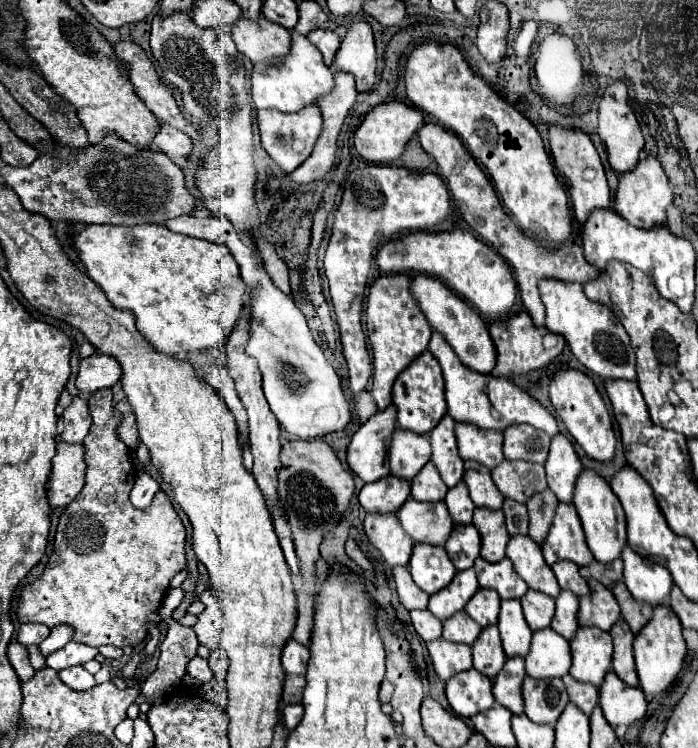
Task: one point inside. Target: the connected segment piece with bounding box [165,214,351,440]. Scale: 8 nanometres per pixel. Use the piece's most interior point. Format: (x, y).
(304, 392)

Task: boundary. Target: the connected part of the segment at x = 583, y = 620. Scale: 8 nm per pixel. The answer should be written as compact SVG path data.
M589 580L591 594L585 596L579 604L579 624L595 626L605 632L611 630L615 622L621 620L619 604L609 588L599 584L597 580Z

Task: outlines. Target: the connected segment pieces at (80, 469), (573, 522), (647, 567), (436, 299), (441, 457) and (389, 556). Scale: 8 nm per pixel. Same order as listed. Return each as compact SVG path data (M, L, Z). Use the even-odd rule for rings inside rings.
M65 440L57 442L53 470L49 476L49 504L51 508L65 508L75 500L85 484L85 446Z
M559 504L555 510L551 532L543 544L543 556L549 566L559 560L571 560L577 566L587 566L593 562L593 554L585 542L581 520L573 504Z
M629 546L623 548L621 554L623 560L623 580L629 592L633 594L635 600L645 602L649 606L661 606L671 594L673 580L667 568L661 564L651 564L649 560L641 558L637 552L633 552Z
M415 276L411 280L411 294L415 302L419 304L421 312L425 314L431 330L439 332L447 340L447 344L453 348L453 352L459 356L459 360L467 368L479 374L489 374L493 370L495 366L493 340L489 336L485 322L479 318L479 314L469 304L459 300L459 296L455 296L449 288L443 288L439 280L431 280L431 276Z
M445 416L437 424L437 428L429 432L429 438L433 446L431 462L437 466L447 488L453 488L463 478L465 470L463 470L463 460L459 458L459 452L457 452L455 422L451 420L451 416Z
M365 516L365 534L391 568L409 564L413 542L399 528L397 516Z

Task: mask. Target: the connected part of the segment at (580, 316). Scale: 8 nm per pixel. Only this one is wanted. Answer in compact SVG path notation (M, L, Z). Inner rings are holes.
M543 280L539 282L541 300L545 304L545 326L547 330L561 334L575 358L593 374L603 380L637 380L635 372L635 352L629 342L629 334L619 324L619 318L607 308L599 306L583 294L583 286L577 282L561 282L561 280Z

